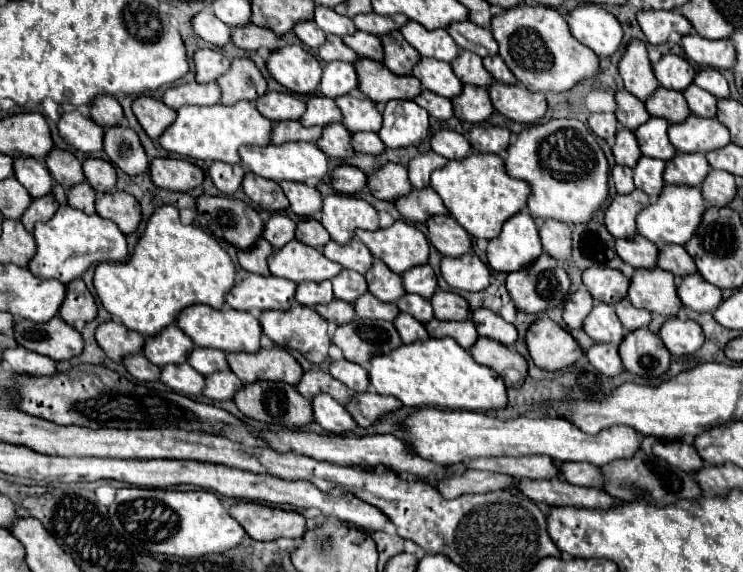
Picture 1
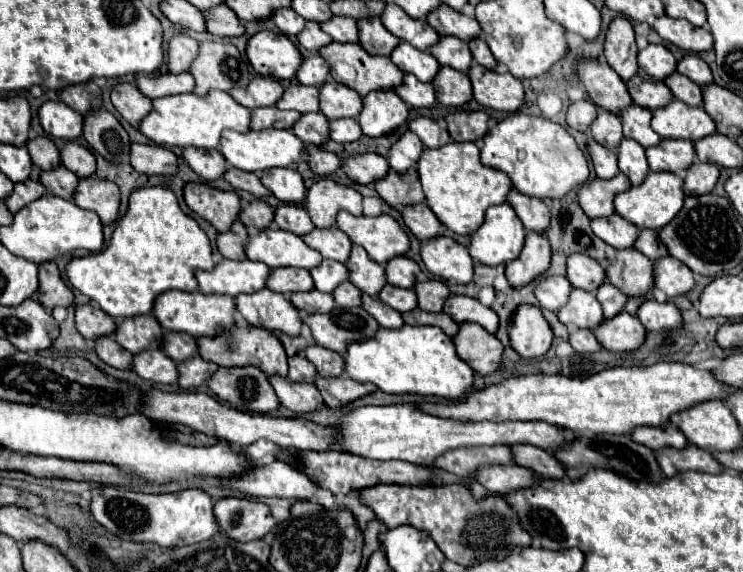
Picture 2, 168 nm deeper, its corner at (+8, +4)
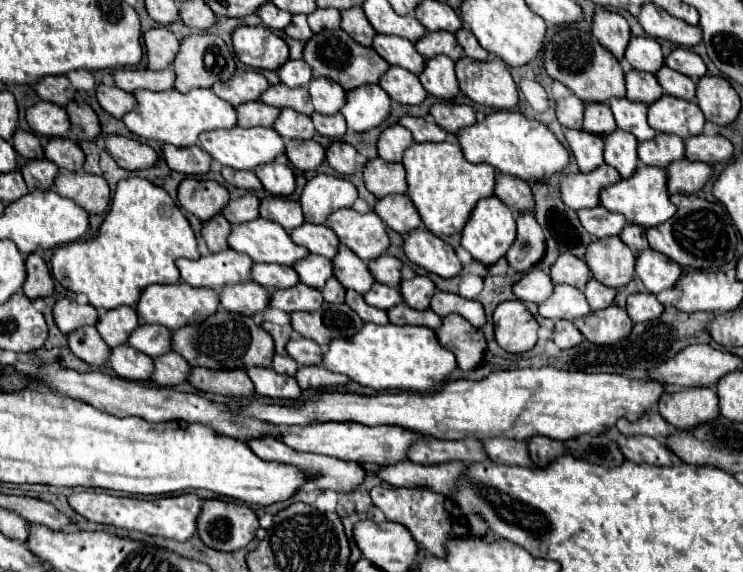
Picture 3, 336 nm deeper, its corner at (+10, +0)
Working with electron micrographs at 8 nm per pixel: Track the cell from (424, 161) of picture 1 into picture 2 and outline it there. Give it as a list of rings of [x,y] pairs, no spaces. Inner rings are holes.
[[[407,130],[407,132],[389,148],[387,162],[389,162],[389,166],[391,166],[395,172],[403,172],[403,170],[413,168],[413,166],[417,164],[421,152],[423,152],[421,140],[419,140],[411,130]]]

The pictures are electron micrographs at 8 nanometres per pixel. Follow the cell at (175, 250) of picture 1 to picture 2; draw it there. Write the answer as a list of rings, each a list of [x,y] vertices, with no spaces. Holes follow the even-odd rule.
[[[145,186],[131,192],[129,210],[117,222],[109,246],[105,246],[101,252],[71,258],[65,266],[65,274],[73,288],[95,300],[107,314],[119,320],[137,314],[149,314],[157,294],[165,290],[185,290],[185,292],[197,290],[193,272],[197,268],[211,270],[213,266],[215,262],[211,260],[211,244],[207,234],[199,228],[199,224],[191,216],[187,216],[179,208],[175,194],[163,186]]]

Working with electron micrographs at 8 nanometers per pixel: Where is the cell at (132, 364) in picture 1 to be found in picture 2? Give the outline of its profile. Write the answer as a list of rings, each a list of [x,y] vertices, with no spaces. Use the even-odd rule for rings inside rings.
[[[103,336],[95,340],[95,354],[109,366],[113,368],[129,368],[131,366],[131,358],[133,354],[127,354],[127,350],[123,350],[113,336]]]

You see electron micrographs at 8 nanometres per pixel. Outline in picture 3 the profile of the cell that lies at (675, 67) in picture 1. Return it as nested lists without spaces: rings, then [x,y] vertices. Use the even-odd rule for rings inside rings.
[[[631,38],[625,58],[635,70],[643,70],[649,74],[655,74],[657,68],[665,64],[661,46],[653,38]]]

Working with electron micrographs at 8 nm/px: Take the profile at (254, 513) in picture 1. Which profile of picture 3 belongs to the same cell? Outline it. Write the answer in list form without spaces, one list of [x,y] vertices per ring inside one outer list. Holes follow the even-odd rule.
[[[205,500],[203,510],[201,510],[201,518],[197,520],[199,526],[199,536],[201,540],[215,550],[223,550],[223,552],[233,552],[239,548],[245,548],[253,538],[255,532],[259,530],[259,518],[253,510],[249,510],[247,506],[235,504],[235,502],[223,502],[223,500]]]

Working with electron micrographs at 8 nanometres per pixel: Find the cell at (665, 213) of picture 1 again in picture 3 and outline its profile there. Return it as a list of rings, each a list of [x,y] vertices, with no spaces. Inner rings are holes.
[[[639,164],[631,178],[603,188],[601,206],[605,206],[611,212],[623,214],[629,224],[637,224],[643,228],[651,228],[651,226],[659,226],[663,222],[667,222],[675,212],[675,206],[669,200],[667,172],[663,168],[653,168],[653,166],[645,166],[645,164]]]

